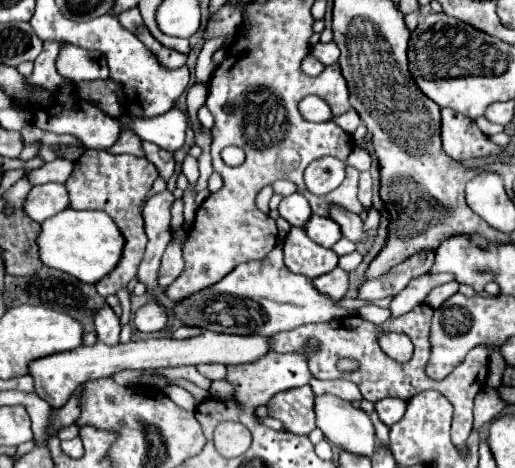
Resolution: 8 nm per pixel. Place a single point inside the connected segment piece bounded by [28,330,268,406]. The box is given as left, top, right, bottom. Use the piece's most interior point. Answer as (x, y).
(55, 376)

